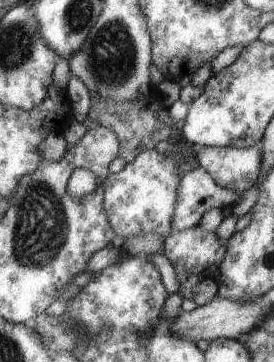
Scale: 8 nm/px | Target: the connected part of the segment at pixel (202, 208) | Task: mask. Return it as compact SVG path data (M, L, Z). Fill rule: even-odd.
M197 167L184 175L172 218L173 229L196 227L207 210L217 207L223 210L233 206L242 197L243 193L220 188L213 179L203 167Z

